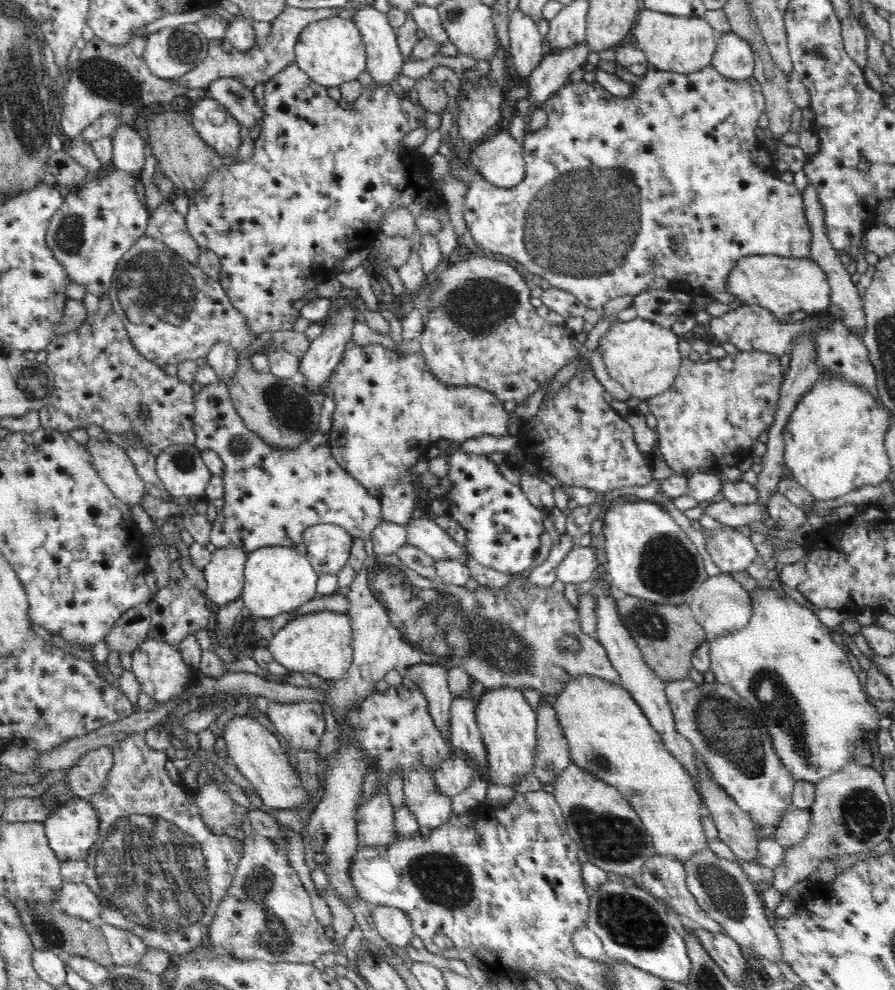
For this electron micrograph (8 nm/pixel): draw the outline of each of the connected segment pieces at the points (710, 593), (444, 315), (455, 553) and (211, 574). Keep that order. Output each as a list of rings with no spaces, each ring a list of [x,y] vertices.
[[[724,572],[709,577],[706,582],[702,583],[692,596],[690,606],[696,621],[706,632],[707,641],[712,641],[716,636],[741,630],[750,622],[752,615],[749,592],[746,592],[740,583],[733,580],[731,574]]]
[[[468,251],[467,257],[443,269],[439,277],[441,283],[435,294],[439,303],[425,322],[420,341],[424,364],[440,385],[480,388],[502,402],[514,400],[522,407],[528,396],[546,388],[555,374],[583,350],[583,346],[576,341],[574,331],[565,324],[553,325],[540,318],[529,301],[531,291],[527,278],[512,265],[489,257],[478,257]]]
[[[417,514],[406,525],[407,543],[417,546],[435,561],[460,561],[469,564],[472,556],[464,543],[458,542],[448,534],[434,519]]]
[[[228,544],[210,553],[211,560],[202,569],[208,583],[207,595],[214,607],[222,607],[243,592],[245,564],[250,552],[243,546]]]

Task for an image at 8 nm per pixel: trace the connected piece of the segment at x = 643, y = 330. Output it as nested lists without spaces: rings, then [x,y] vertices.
[[[646,318],[612,323],[600,339],[598,351],[610,378],[616,380],[638,402],[662,394],[672,387],[681,365],[678,338],[670,329]]]

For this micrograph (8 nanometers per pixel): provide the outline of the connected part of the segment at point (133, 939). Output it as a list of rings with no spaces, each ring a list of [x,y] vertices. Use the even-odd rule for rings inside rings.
[[[106,920],[99,922],[99,928],[106,939],[106,945],[118,966],[137,966],[149,946],[135,932],[123,929]]]

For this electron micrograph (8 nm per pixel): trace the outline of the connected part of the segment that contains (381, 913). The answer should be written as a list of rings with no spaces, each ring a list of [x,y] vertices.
[[[372,905],[373,923],[396,950],[403,952],[414,938],[412,923],[404,911],[393,906]]]

